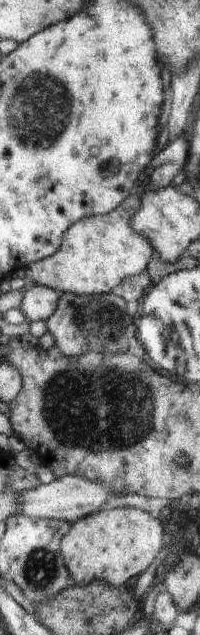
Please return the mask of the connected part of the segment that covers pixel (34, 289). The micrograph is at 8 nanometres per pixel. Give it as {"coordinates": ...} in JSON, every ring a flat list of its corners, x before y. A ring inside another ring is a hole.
{"coordinates":[[30,284,25,292,21,311,28,321,47,321,59,303,60,292,39,284]]}

